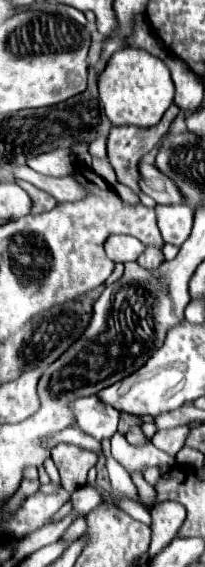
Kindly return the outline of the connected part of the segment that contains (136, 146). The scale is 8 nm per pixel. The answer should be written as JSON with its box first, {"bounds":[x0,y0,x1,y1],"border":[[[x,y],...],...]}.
{"bounds":[108,105,178,195],"border":[[[170,105],[162,121],[154,127],[112,127],[108,137],[108,159],[116,173],[116,181],[138,195],[138,161],[158,143],[168,131],[178,107]]]}

